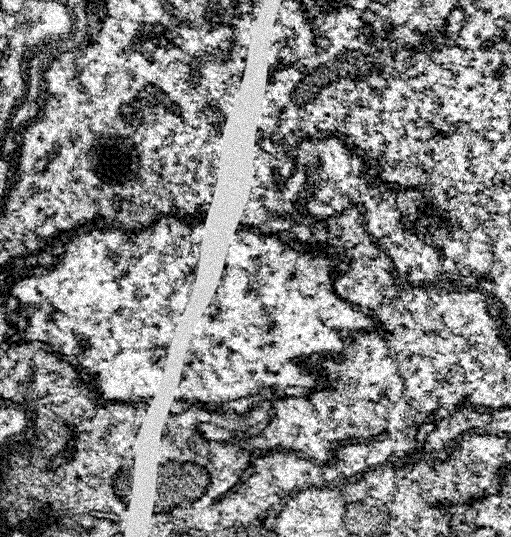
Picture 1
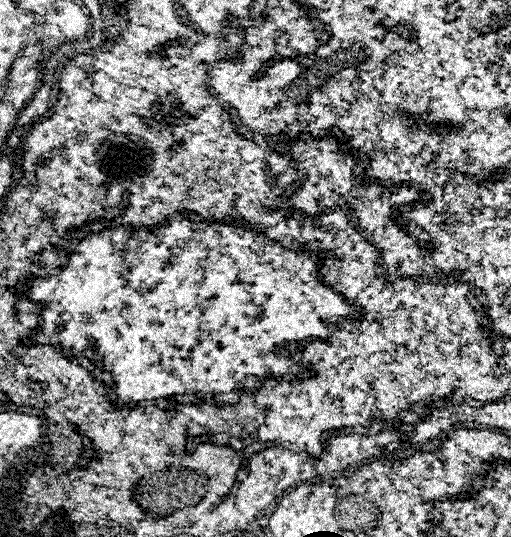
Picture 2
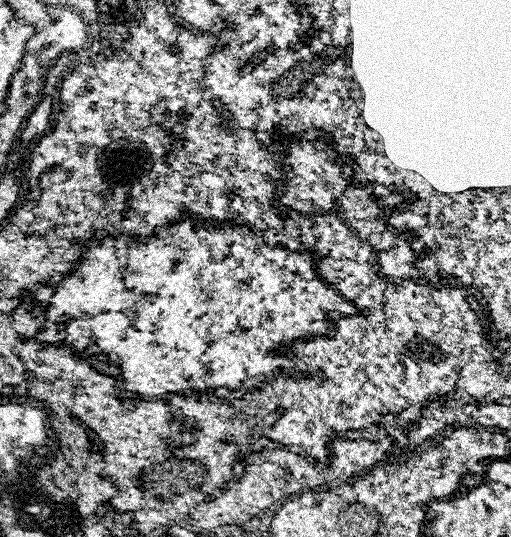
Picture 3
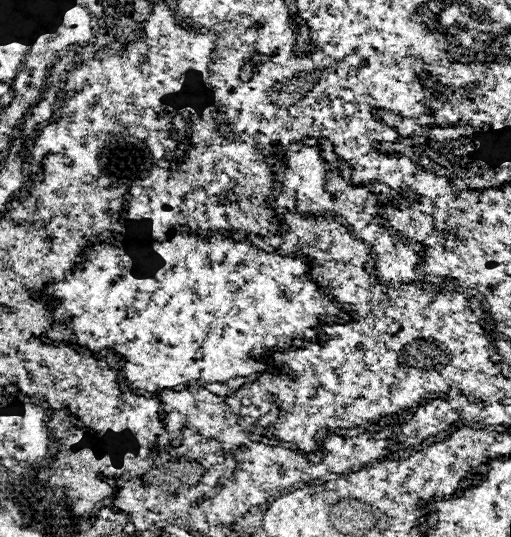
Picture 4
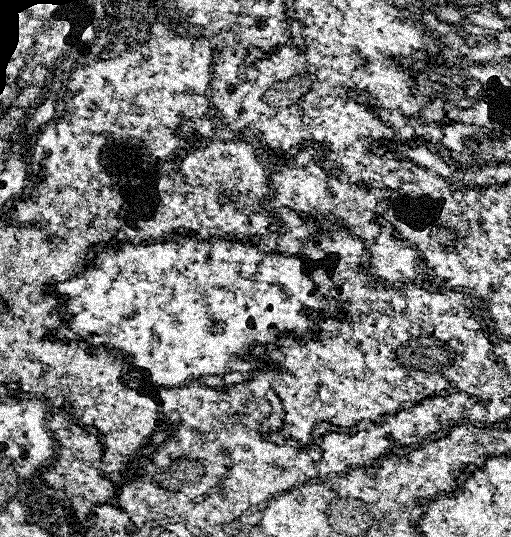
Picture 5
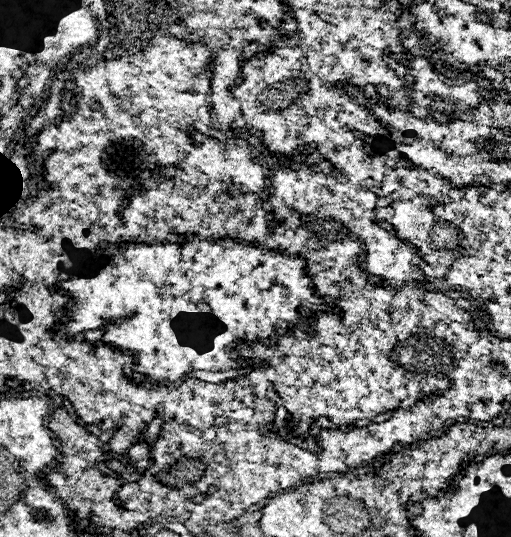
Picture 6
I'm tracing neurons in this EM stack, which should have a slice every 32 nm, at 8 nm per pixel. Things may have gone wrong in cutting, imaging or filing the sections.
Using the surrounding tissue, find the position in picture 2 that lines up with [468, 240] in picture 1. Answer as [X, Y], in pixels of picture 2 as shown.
[462, 233]

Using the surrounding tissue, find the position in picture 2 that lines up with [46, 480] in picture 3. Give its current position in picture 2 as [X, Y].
[41, 487]

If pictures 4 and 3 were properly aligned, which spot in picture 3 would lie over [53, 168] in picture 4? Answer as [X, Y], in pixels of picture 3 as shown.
[53, 180]

